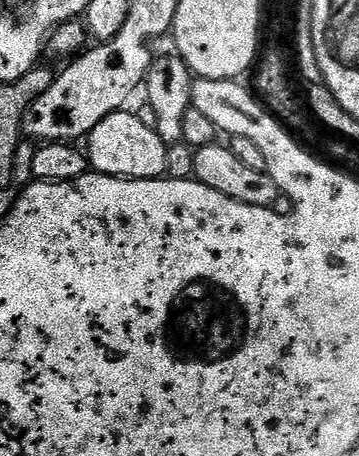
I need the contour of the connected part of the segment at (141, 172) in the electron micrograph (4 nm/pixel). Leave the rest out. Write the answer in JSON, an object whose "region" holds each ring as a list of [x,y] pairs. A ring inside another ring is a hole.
{"region":[[[121,110],[102,118],[102,122],[98,122],[98,126],[94,126],[94,130],[86,137],[87,144],[86,155],[91,167],[103,176],[121,176],[123,180],[158,180],[166,173],[168,145],[156,133],[156,129],[145,126],[136,117],[135,111]]]}

